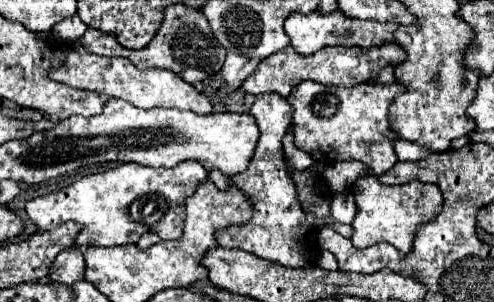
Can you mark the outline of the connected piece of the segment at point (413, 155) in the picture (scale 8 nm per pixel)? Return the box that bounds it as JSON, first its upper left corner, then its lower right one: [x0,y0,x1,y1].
[393,138,431,160]

